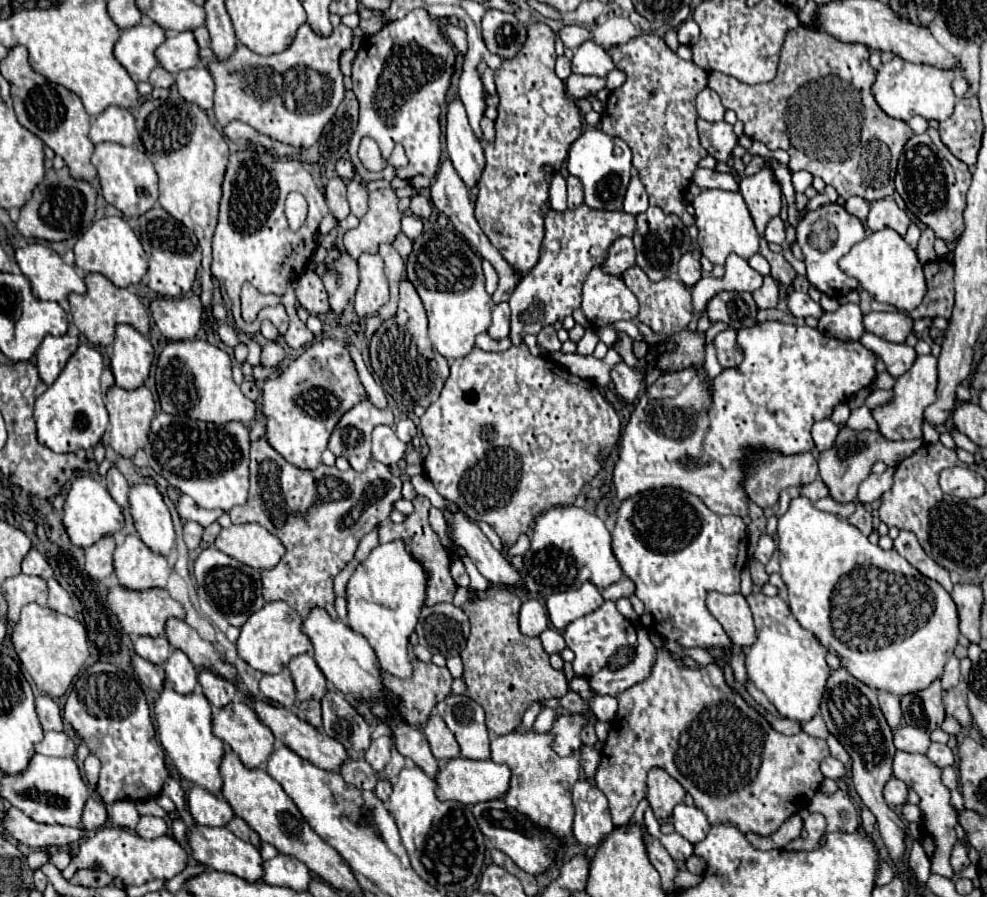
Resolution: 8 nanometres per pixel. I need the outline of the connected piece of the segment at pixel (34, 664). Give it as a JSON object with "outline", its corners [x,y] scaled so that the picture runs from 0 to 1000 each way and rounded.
{"outline":[[[39,673],[22,678],[20,691],[12,700],[12,718],[22,745],[28,747],[36,767],[53,778],[61,778],[69,769],[75,754],[91,731],[85,698],[75,689],[59,685],[51,678],[41,678]]]}

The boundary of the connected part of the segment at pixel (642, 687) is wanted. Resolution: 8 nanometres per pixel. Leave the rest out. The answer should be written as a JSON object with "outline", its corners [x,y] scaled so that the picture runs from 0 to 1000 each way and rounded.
{"outline":[[[667,725],[661,751],[626,776],[626,794],[620,803],[616,825],[612,827],[602,874],[618,894],[622,921],[634,919],[644,896],[655,887],[655,861],[659,856],[671,856],[703,890],[703,896],[717,910],[719,919],[740,916],[754,930],[766,928],[770,932],[780,932],[798,910],[817,901],[829,883],[835,870],[831,849],[839,841],[837,825],[819,821],[817,816],[794,821],[782,814],[782,809],[734,760],[729,742],[717,740],[699,747],[691,742],[691,738],[681,736],[675,725]]]}

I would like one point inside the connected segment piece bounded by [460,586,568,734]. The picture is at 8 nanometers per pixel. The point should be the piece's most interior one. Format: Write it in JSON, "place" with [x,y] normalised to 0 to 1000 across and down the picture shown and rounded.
{"place":[513,749]}

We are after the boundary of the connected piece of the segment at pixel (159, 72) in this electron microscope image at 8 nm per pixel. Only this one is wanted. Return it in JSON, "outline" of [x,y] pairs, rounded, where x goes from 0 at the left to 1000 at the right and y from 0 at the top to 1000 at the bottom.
{"outline":[[[158,74],[152,82],[152,89],[150,89],[156,98],[174,98],[176,94],[176,85],[172,80],[168,80],[164,74]]]}

